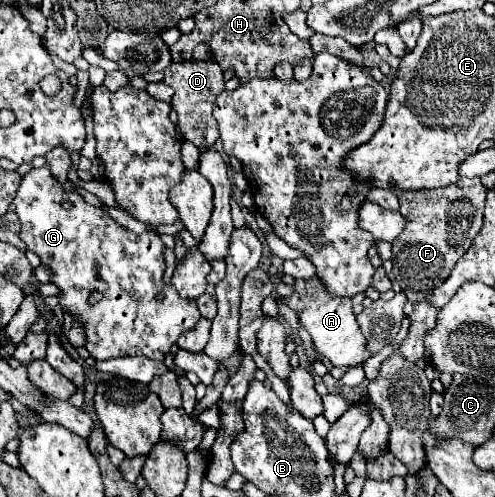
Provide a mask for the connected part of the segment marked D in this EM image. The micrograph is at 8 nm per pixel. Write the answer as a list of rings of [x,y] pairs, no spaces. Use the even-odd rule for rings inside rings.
[[[207,59],[207,61],[181,61],[181,63],[171,63],[165,71],[163,71],[163,81],[173,87],[173,111],[177,113],[179,121],[177,121],[177,131],[183,135],[183,139],[187,139],[189,143],[193,143],[199,151],[207,151],[211,149],[217,139],[219,139],[219,131],[217,131],[217,121],[211,115],[213,103],[217,99],[217,95],[225,89],[225,79],[223,79],[223,71],[217,65],[217,61]]]

